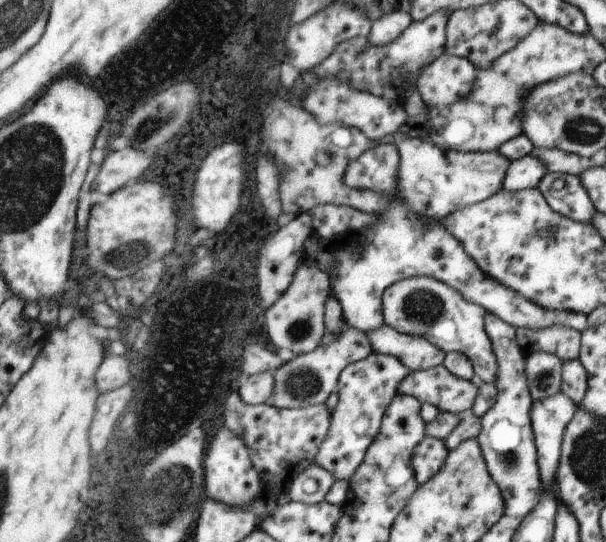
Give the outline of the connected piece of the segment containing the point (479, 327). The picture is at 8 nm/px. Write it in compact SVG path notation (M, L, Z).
M407 278L395 282L383 292L383 318L387 326L403 334L425 336L431 344L447 354L465 354L471 360L475 380L479 384L495 386L495 382L499 382L499 364L493 352L491 338L485 332L485 314L487 310L483 306L471 304L463 298L461 292L435 278Z

